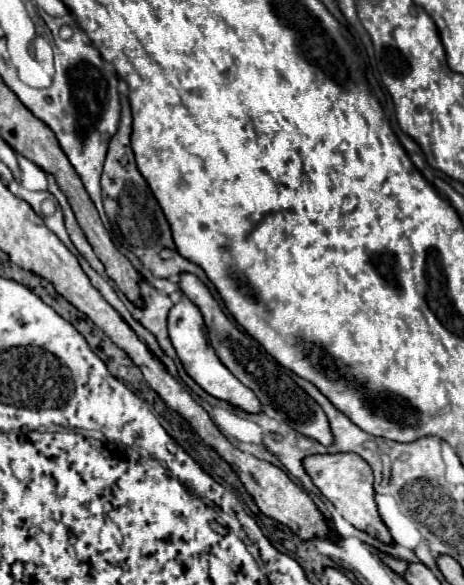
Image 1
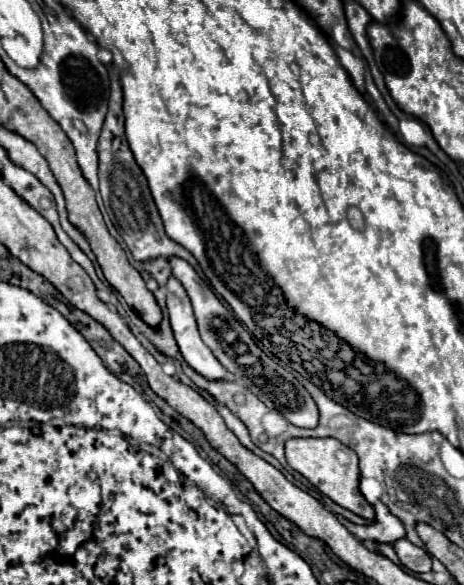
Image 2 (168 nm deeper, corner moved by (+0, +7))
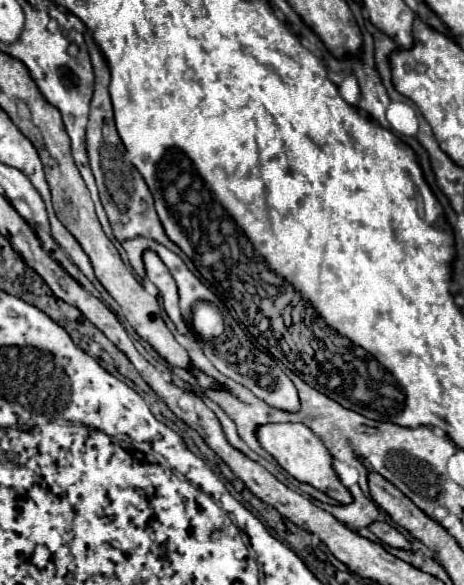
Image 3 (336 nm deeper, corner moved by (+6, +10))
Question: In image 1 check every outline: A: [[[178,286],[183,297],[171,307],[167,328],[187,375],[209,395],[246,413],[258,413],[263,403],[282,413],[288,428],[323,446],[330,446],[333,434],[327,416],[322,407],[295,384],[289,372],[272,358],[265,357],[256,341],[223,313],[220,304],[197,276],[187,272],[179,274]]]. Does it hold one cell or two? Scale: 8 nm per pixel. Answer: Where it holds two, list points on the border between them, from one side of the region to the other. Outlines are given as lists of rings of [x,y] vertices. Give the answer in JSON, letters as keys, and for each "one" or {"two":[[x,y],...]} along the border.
{"A":{"two":[[183,296],[185,295],[198,308],[207,342],[216,356],[260,402]]}}

